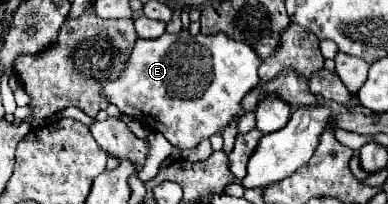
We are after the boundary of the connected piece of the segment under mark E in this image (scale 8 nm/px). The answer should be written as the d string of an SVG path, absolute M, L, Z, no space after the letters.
M179 31L177 35L163 33L157 39L137 39L131 55L127 57L127 65L121 75L113 81L103 83L103 97L117 105L123 115L137 119L147 129L163 133L163 137L179 149L193 149L201 139L211 137L215 133L223 133L225 127L239 115L243 115L241 99L259 83L257 67L259 55L251 45L235 41L225 33L215 35L191 35L189 31Z

